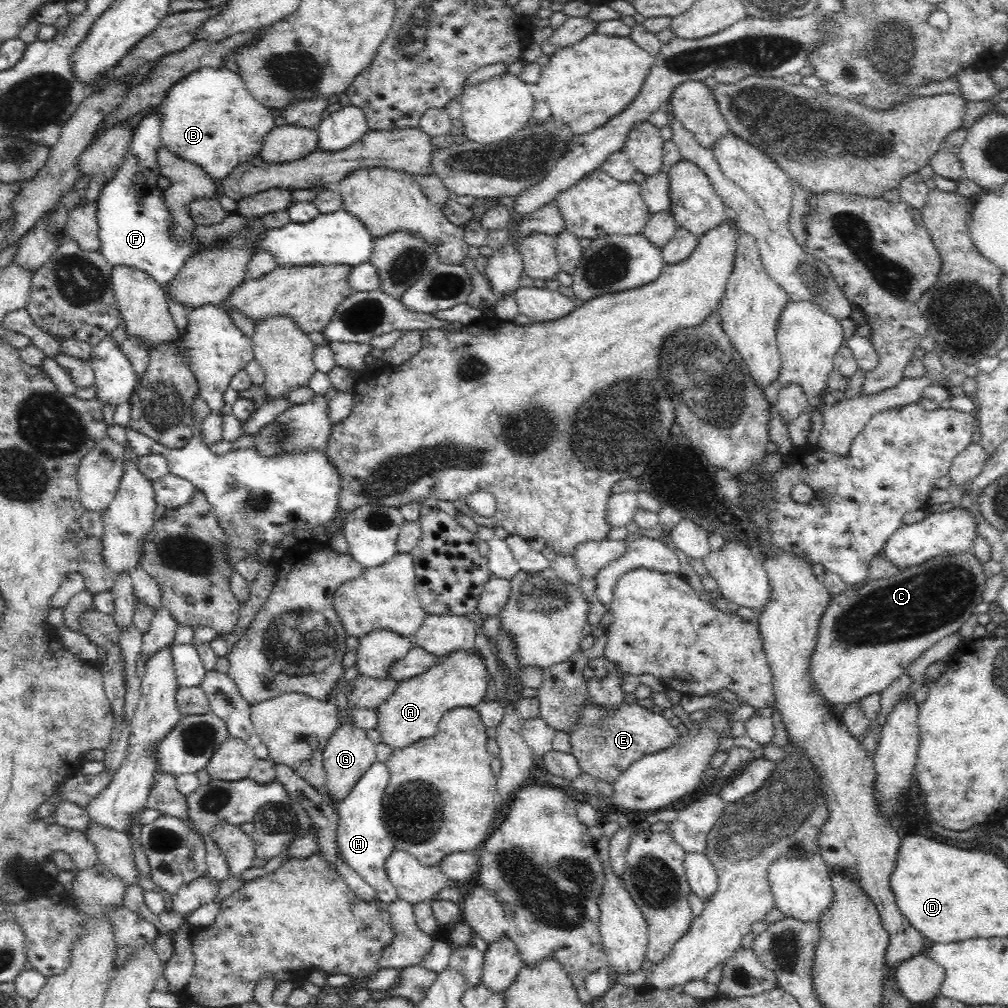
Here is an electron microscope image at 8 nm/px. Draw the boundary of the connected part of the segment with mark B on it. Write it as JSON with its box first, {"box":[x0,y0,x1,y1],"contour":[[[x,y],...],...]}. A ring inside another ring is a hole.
{"box":[160,68,274,181],"contour":[[[202,68],[202,70],[191,72],[190,75],[179,80],[178,83],[172,85],[172,88],[168,90],[166,98],[160,103],[160,138],[162,144],[170,152],[174,152],[176,156],[183,157],[184,160],[191,160],[194,164],[198,164],[207,172],[208,176],[211,176],[213,180],[222,181],[229,172],[232,172],[233,168],[236,168],[238,164],[244,164],[248,160],[252,160],[252,157],[259,156],[261,151],[263,140],[266,134],[274,128],[274,116],[267,106],[261,105],[253,96],[252,93],[245,87],[244,81],[241,79],[239,73],[236,73],[228,68]]]}

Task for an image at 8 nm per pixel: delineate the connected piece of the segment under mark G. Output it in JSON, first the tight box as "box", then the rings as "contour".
{"box":[321,722,377,803],"contour":[[[349,722],[342,723],[336,728],[336,732],[330,736],[326,748],[324,748],[325,781],[321,791],[325,791],[333,802],[341,803],[352,790],[356,781],[377,761],[376,745],[366,737],[366,730],[354,728]]]}

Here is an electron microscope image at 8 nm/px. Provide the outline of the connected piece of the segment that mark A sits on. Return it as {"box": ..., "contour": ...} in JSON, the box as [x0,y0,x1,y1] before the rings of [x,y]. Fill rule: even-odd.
{"box":[375,650,490,750],"contour":[[[476,650],[450,652],[438,657],[436,665],[408,680],[400,681],[398,688],[375,708],[381,742],[392,750],[406,748],[418,740],[436,734],[438,723],[445,712],[460,707],[475,707],[482,702],[490,682],[484,659]]]}

